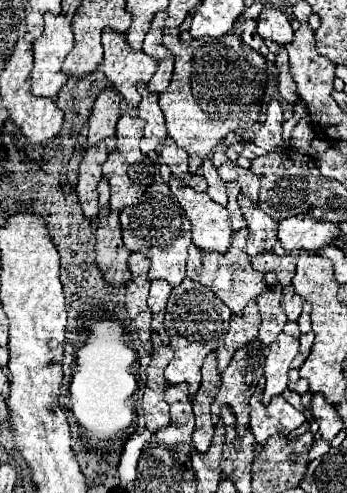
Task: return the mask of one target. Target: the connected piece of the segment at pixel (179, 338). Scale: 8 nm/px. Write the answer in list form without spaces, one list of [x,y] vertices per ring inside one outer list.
[[[185,278],[177,288],[173,288],[169,302],[167,302],[167,310],[165,310],[165,322],[163,322],[167,336],[169,336],[169,346],[173,346],[173,352],[175,352],[173,360],[165,368],[167,384],[173,386],[173,384],[185,382],[189,386],[189,398],[193,398],[197,394],[199,384],[201,384],[203,360],[207,358],[209,352],[213,352],[213,350],[217,350],[217,346],[221,346],[221,338],[225,338],[225,330],[229,328],[229,320],[231,320],[231,310],[207,286],[193,282],[191,278]]]

